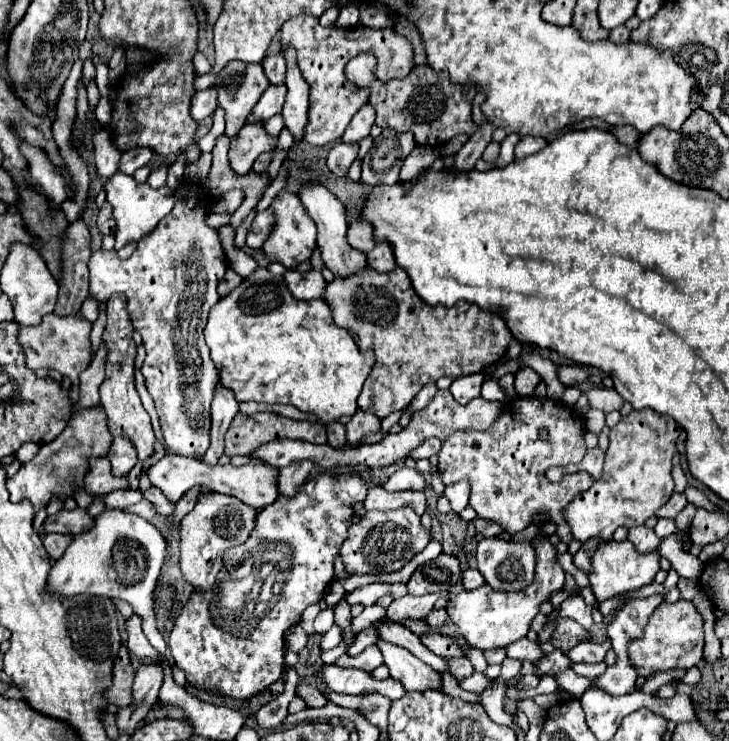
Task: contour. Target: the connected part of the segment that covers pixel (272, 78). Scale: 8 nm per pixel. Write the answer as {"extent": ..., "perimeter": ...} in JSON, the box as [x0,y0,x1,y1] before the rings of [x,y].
{"extent":[262,53,286,85],"perimeter":[[[282,53],[268,55],[262,61],[262,67],[264,67],[264,73],[266,73],[266,77],[268,77],[268,81],[272,85],[284,85],[284,79],[286,79],[286,61],[284,61]]]}

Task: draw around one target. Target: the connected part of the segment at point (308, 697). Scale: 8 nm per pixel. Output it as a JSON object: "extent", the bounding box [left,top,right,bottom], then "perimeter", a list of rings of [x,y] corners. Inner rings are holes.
{"extent":[296,685,328,707],"perimeter":[[[300,685],[296,689],[296,695],[300,695],[308,707],[324,707],[328,703],[328,699],[312,685]]]}

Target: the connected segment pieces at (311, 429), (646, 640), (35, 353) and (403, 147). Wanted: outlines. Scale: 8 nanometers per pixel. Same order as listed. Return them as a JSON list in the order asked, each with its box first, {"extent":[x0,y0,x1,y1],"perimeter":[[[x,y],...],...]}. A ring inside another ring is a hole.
[{"extent":[224,413,326,457],"perimeter":[[[256,413],[256,415],[236,415],[230,429],[226,431],[226,449],[224,453],[228,457],[234,455],[252,455],[260,445],[266,445],[270,441],[278,439],[300,439],[300,441],[310,441],[310,443],[326,443],[326,425],[322,423],[310,423],[310,421],[294,421],[288,417],[282,417],[278,413]]]},{"extent":[628,601,704,677],"perimeter":[[[676,601],[676,603],[662,603],[656,607],[654,615],[650,617],[644,637],[636,639],[630,643],[628,653],[638,667],[638,673],[642,677],[648,677],[652,671],[666,671],[674,667],[684,667],[690,669],[700,663],[702,659],[702,649],[704,649],[704,629],[702,629],[702,617],[696,611],[696,607],[690,601]]]},{"extent":[18,313,92,403],"perimeter":[[[54,313],[46,315],[42,323],[38,325],[20,325],[18,341],[26,355],[26,367],[32,371],[36,369],[54,369],[66,375],[71,381],[70,398],[76,403],[79,399],[79,375],[92,361],[92,349],[90,349],[90,329],[92,323],[86,321],[82,315],[74,317],[58,317]]]},{"extent":[362,129,416,187],"perimeter":[[[384,129],[380,137],[374,139],[368,155],[362,159],[362,181],[370,187],[396,185],[400,167],[414,147],[416,143],[410,133]]]}]

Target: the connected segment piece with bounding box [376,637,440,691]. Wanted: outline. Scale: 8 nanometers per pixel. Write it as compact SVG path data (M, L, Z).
M380 637L376 639L376 647L380 649L390 675L398 679L406 687L406 691L440 689L440 673L416 659L408 649L392 645Z

